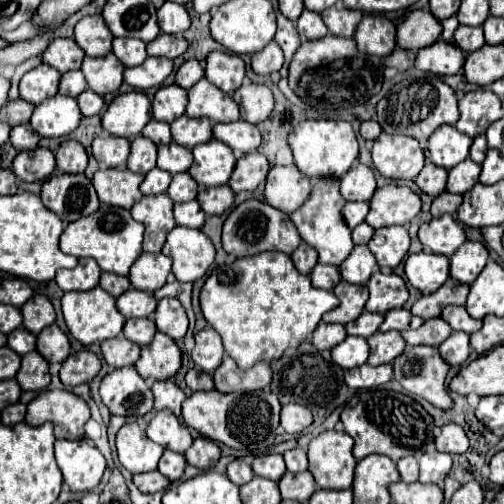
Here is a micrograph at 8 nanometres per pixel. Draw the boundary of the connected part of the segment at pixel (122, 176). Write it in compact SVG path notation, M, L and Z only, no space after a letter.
M100 169L92 179L102 203L124 209L132 209L132 205L142 199L142 181L144 175L136 175L128 169Z

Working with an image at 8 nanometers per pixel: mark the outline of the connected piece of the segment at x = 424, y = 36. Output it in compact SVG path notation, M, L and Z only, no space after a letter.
M408 11L406 19L398 25L396 43L402 49L422 49L436 43L442 35L440 21L430 11Z

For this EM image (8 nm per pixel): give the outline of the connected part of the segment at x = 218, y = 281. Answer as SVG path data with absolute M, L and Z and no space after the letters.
M258 253L216 267L200 291L204 319L218 331L226 353L240 369L250 369L258 361L280 359L288 347L306 341L322 315L336 305L336 295L312 287L310 277L296 271L286 253Z

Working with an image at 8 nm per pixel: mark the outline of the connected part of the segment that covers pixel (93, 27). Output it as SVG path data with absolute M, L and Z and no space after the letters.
M102 15L82 17L74 27L74 37L88 57L102 57L112 51L114 35L106 27Z

